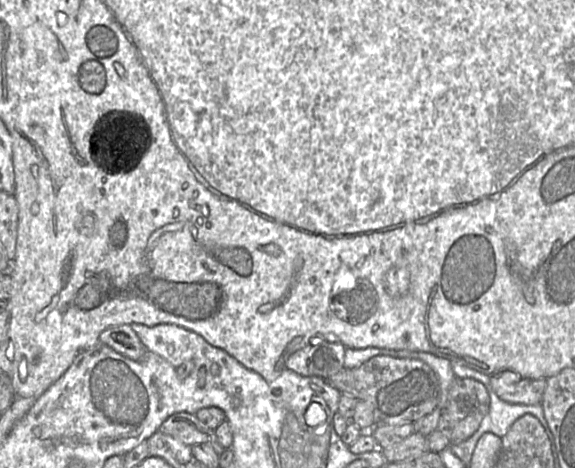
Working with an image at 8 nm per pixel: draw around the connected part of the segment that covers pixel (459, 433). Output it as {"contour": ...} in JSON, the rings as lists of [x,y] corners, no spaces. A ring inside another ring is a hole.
{"contour":[[[456,377],[448,389],[437,430],[447,435],[451,445],[461,443],[478,430],[489,406],[489,394],[482,383]]]}

